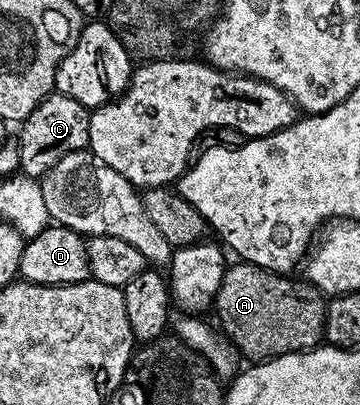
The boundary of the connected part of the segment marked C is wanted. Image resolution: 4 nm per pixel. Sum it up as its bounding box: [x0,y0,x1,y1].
[19,93,90,177]

